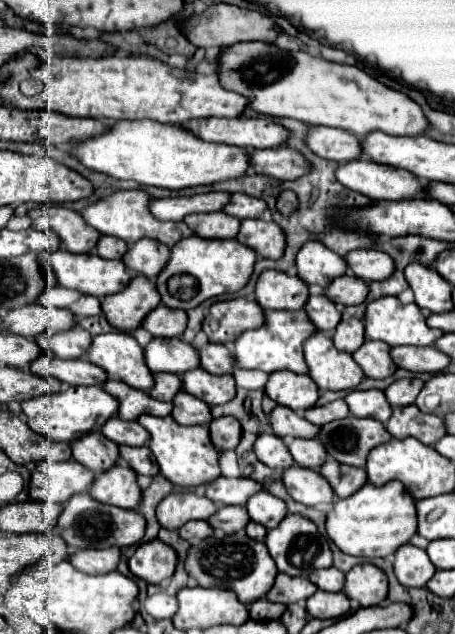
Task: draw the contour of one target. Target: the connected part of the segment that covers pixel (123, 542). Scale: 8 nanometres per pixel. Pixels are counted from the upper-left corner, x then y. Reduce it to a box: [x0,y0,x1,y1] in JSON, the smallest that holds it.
[55,493,145,549]

